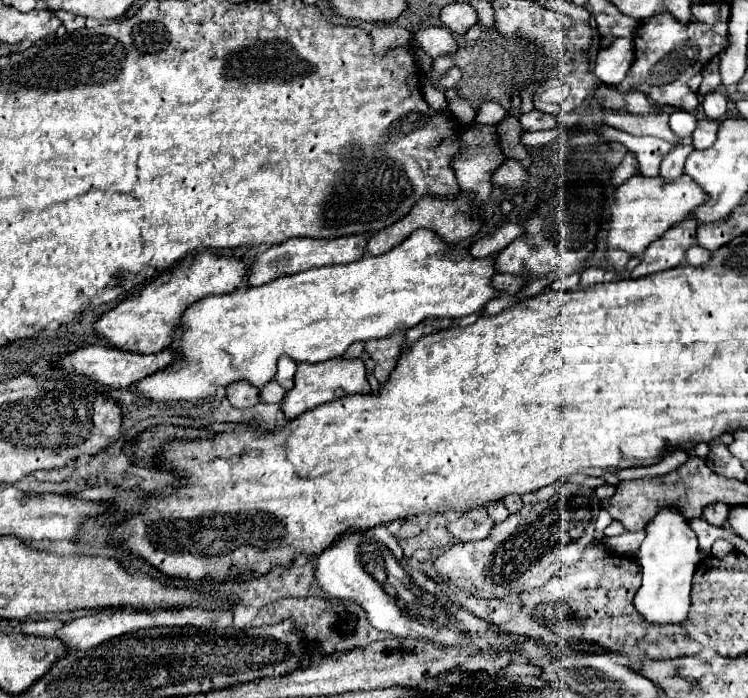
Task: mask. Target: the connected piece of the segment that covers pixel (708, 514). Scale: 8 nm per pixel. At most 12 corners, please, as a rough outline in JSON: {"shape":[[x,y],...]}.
{"shape":[[718,502],[704,508],[710,524],[722,526],[730,506]]}

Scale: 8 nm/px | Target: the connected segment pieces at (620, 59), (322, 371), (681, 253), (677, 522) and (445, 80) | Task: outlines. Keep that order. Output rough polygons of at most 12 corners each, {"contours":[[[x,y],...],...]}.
{"contours":[[[632,40],[598,50],[594,74],[618,86],[634,60]],[[360,358],[298,364],[282,402],[292,420],[338,396],[366,394]],[[686,218],[646,248],[632,278],[682,266],[696,244]],[[662,508],[638,548],[636,610],[682,624],[698,540]],[[448,70],[436,84],[458,88],[462,70]]]}

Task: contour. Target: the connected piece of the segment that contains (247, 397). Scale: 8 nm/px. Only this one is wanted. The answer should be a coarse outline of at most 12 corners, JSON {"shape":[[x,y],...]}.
{"shape":[[246,380],[228,384],[226,398],[236,408],[260,402],[260,390]]}

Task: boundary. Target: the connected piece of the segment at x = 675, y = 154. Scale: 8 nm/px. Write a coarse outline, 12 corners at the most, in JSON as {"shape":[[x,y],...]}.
{"shape":[[674,146],[660,164],[660,176],[674,180],[684,172],[692,146]]}

